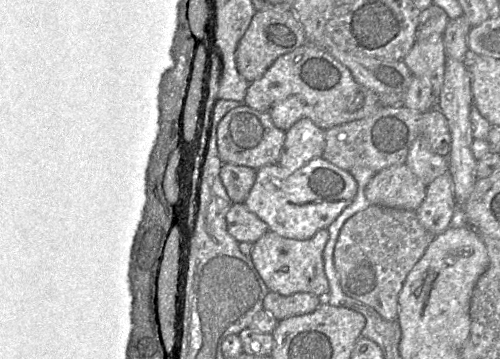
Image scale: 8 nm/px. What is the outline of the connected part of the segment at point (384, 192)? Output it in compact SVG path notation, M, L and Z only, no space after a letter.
M406 164L394 165L374 174L365 196L371 205L416 211L425 198L426 186Z

